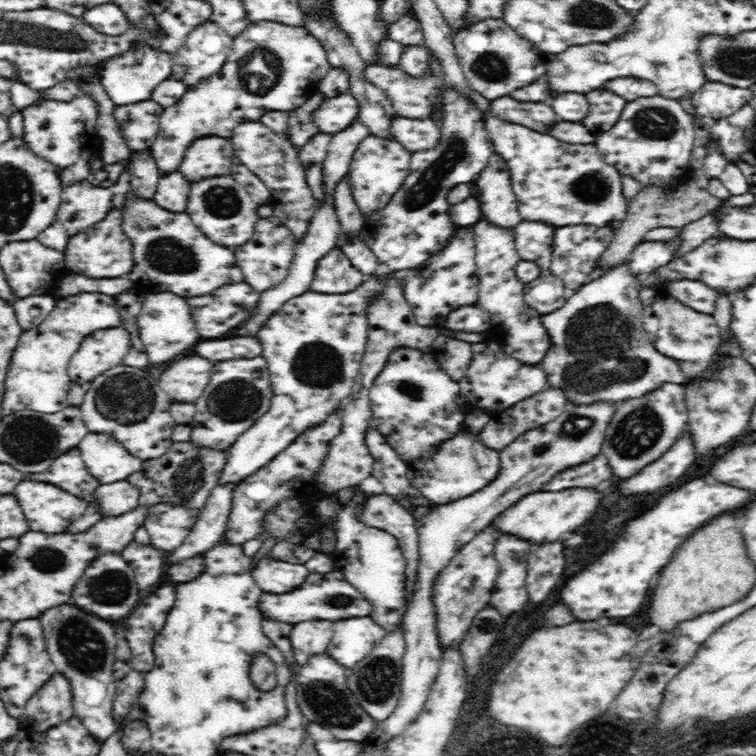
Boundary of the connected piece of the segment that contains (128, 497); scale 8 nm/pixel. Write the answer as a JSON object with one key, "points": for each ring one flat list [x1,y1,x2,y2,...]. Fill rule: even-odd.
{"points":[[127,480,100,485,93,492,99,511,106,517,123,516,139,505,139,490]]}

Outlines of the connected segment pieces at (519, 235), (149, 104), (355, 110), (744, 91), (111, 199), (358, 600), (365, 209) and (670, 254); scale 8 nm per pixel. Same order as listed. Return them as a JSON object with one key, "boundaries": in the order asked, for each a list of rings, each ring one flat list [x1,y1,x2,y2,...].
{"boundaries":[[[520,222,516,226,516,250,521,260,536,263,542,272,548,273,553,254,554,226,544,222]],[[154,100,117,106,114,117,120,123,128,149,138,151,151,148,160,131,158,120,164,110]],[[348,92,335,98,328,98,321,108,313,113,312,120,320,127,320,132,332,135,350,126,352,120,356,120,359,116,358,100]],[[708,81,692,95,691,102,698,116,710,117,718,122,742,109,752,98,751,87,738,88]],[[128,167,120,174,116,184,110,188,94,188,86,182,64,186,62,204,58,208,56,220,66,228,70,236,92,228,98,220,102,220,108,210,122,209,126,202,126,194,133,190]],[[328,572,328,574,310,574,304,586,288,594,262,594,260,610,262,610,263,617,270,616,280,622,296,624,296,622,312,621,316,618,326,621,342,621,346,618,370,617,373,607,358,592,358,589,344,580,342,572]],[[370,134,358,144,349,166,348,176,354,201,365,218,377,210,382,210,398,190,400,182,406,176,406,164,410,162,410,151,406,152,396,140,385,140]],[[680,238,669,241,644,241,638,243,630,254,628,261,630,271,641,277,644,273,653,272,660,266,666,266,678,252]]]}

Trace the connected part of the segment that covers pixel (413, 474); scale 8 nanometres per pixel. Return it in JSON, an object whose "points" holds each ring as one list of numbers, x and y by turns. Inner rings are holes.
{"points":[[463,429,464,432,454,434,452,440,444,442,432,458,418,458,414,464,409,464,407,476,410,482,432,502,448,504,452,500,470,496,488,486,500,470,500,458,496,450,490,450,476,433],[470,432,470,434,468,434]]}

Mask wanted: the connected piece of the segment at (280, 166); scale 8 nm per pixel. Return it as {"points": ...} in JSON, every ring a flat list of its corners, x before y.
{"points":[[261,120,260,124,242,122,234,128,230,139,234,141,235,161,247,166,266,184,268,189,272,190,272,194,276,194,278,200,271,198,266,203,274,208,273,216,278,217,282,224,292,231,296,241,302,240,306,236,306,230,314,216,316,202,311,188,307,184,306,169,299,159,298,150,291,145,286,134,271,131,262,124]]}

